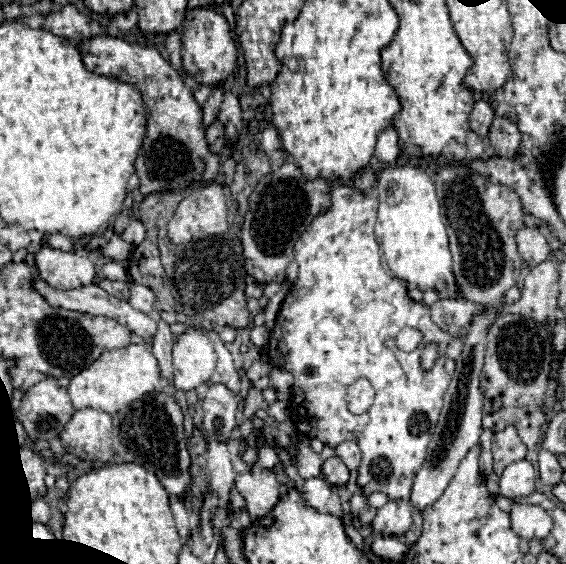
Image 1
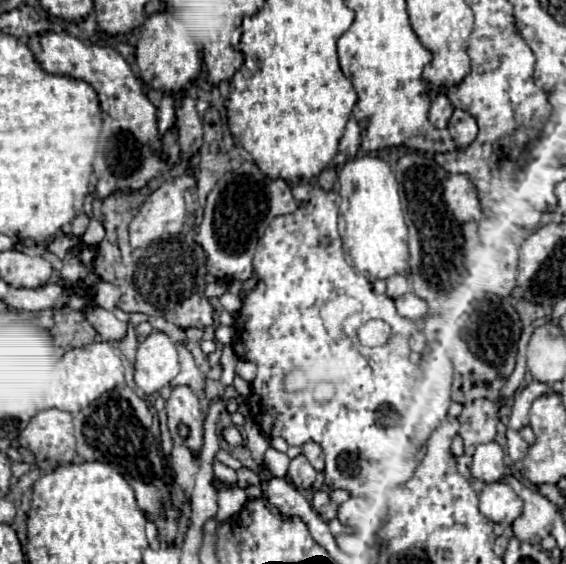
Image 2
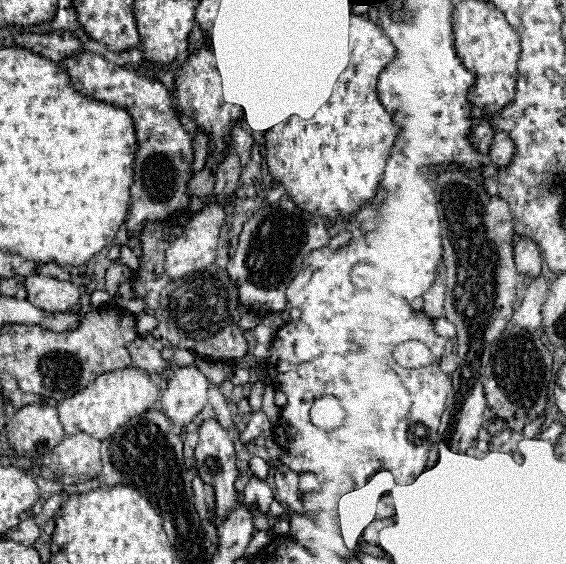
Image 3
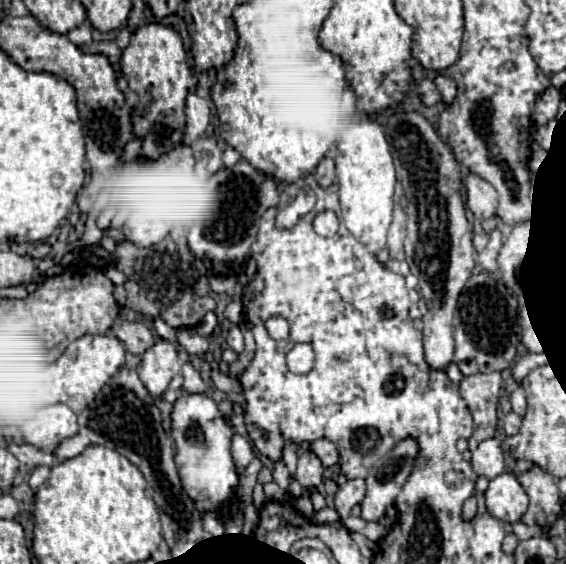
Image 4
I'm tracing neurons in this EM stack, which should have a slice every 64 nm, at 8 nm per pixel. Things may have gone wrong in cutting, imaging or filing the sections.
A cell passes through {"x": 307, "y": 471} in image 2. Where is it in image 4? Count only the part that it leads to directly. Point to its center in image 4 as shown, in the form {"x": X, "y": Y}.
{"x": 310, "y": 475}

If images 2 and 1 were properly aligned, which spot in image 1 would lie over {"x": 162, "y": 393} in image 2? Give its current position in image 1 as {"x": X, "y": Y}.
{"x": 199, "y": 395}

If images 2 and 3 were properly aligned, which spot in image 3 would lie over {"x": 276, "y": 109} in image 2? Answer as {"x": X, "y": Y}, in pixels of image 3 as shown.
{"x": 316, "y": 142}

